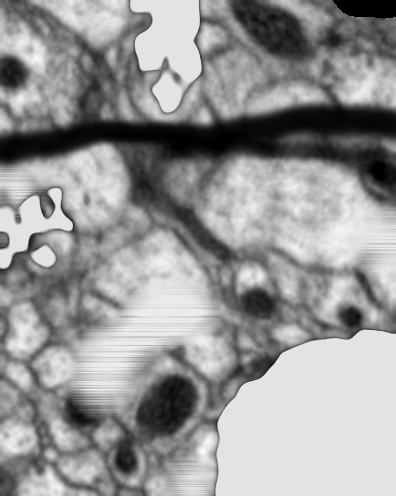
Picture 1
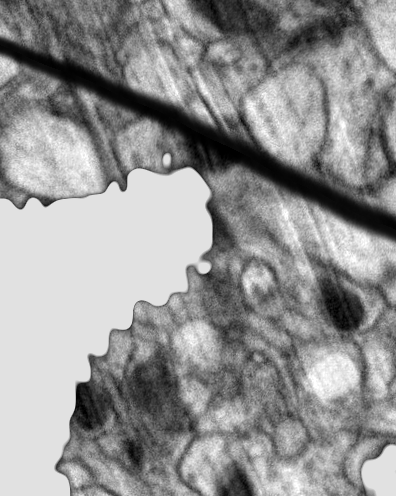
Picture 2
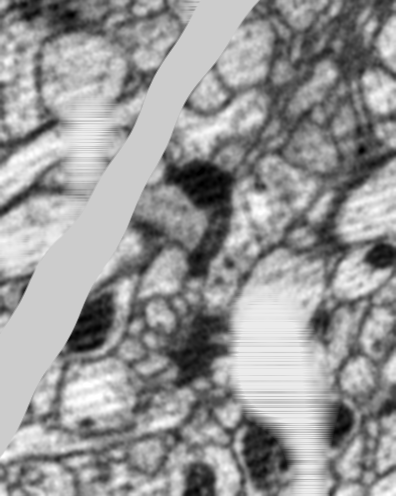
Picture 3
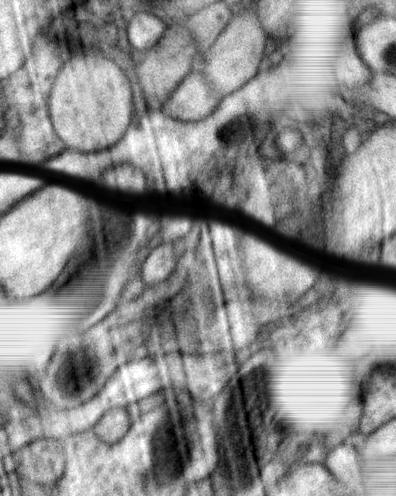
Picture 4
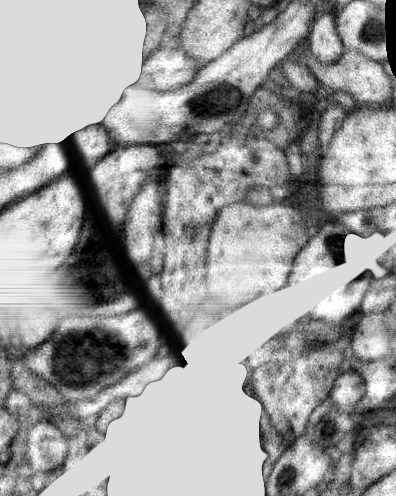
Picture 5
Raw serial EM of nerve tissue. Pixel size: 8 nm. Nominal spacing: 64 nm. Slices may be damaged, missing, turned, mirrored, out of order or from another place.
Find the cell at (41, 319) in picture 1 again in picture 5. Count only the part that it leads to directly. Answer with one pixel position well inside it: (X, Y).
(370, 342)

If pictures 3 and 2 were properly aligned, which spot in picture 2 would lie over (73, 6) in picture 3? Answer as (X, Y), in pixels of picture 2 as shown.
(293, 35)

